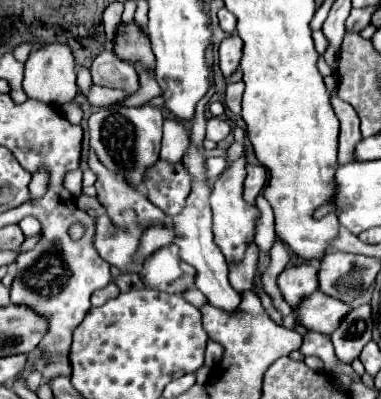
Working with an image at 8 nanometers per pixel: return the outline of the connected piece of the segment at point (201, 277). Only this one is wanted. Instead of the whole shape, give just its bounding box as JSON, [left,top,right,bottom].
[173,142,241,314]

